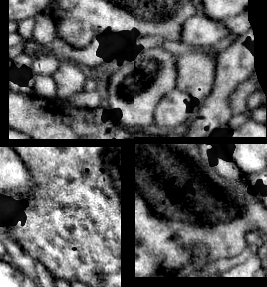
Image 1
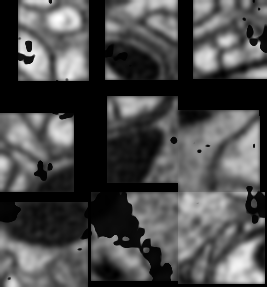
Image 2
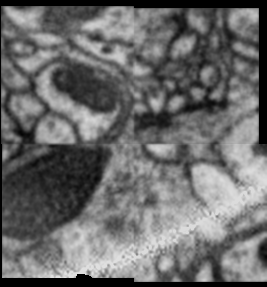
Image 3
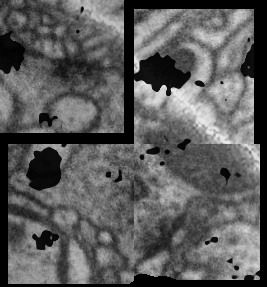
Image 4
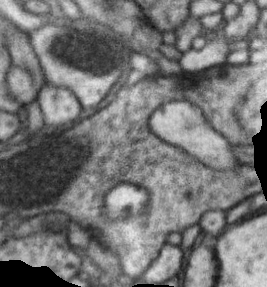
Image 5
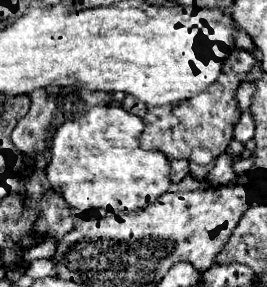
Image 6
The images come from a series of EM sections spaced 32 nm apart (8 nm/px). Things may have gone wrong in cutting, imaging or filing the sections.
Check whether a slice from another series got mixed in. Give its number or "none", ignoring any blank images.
6

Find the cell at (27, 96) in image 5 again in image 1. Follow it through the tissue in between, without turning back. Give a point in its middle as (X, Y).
(195, 71)

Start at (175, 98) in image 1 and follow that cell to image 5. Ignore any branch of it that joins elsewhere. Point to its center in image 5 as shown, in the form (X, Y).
(58, 106)

